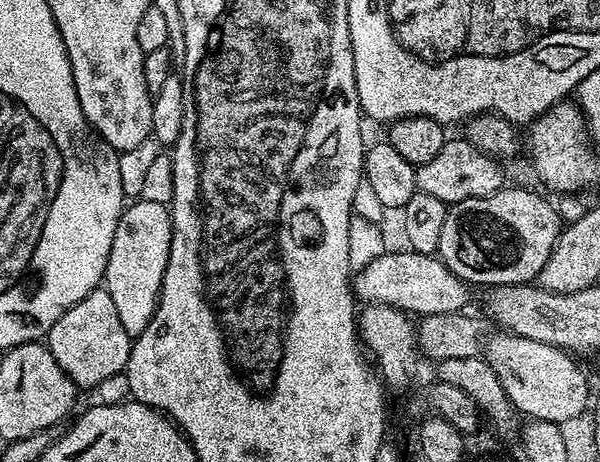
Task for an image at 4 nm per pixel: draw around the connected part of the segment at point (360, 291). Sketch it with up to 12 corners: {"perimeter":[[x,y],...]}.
{"perimeter":[[387,250],[356,271],[360,301],[422,318],[472,289],[438,255]]}

